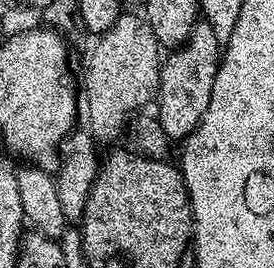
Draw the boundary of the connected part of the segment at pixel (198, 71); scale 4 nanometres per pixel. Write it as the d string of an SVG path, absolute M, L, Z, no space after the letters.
M196 22L191 37L182 46L172 49L171 54L162 59L159 67L159 89L157 117L161 128L171 140L182 140L189 137L197 128L201 116L209 108L213 96L213 80L221 57L221 43L208 22Z

